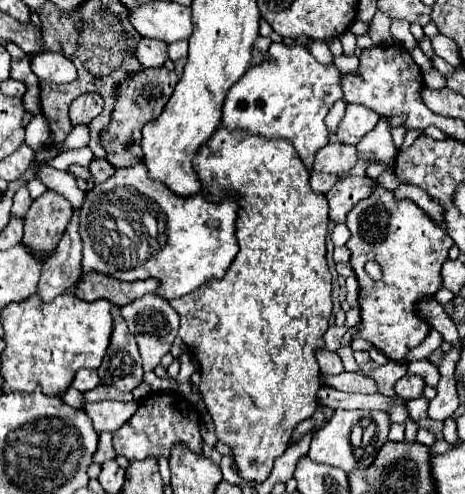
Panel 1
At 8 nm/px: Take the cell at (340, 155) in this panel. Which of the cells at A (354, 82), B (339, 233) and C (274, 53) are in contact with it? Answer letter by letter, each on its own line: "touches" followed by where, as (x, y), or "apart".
A: apart
B: apart
C: touches (316, 153)

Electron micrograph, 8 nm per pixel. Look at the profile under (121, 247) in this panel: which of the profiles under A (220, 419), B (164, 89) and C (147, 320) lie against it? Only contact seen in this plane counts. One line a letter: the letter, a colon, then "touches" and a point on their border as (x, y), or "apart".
A: touches (235, 237)
B: touches (129, 165)
C: touches (162, 297)

